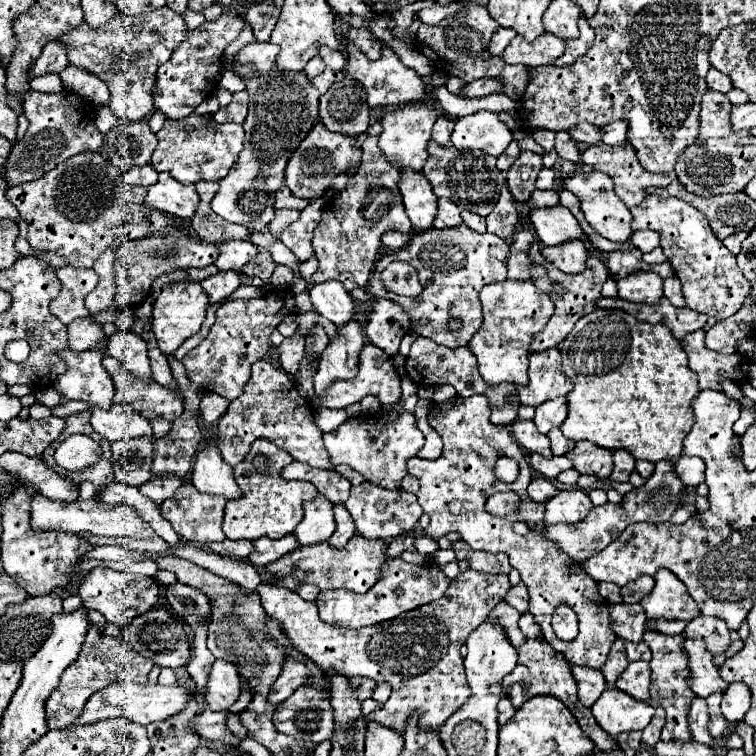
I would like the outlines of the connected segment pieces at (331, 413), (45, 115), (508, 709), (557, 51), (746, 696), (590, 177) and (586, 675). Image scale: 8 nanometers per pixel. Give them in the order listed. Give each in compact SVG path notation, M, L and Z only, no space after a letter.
M319 409L315 416L315 424L321 428L321 432L329 432L339 428L347 420L347 414L344 409Z
M29 88L23 94L23 110L29 120L29 128L21 142L13 144L5 166L5 180L9 186L37 180L41 174L53 170L57 164L81 152L99 152L103 146L103 134L93 122L91 108L73 92L37 92Z
M507 696L499 700L497 710L499 710L499 724L501 724L501 726L507 724L509 720L513 720L513 716L515 716L515 712L517 712L517 708L511 704L511 700L509 700Z
M545 32L533 42L527 42L523 36L515 36L511 44L505 48L503 60L507 64L523 64L527 68L537 68L543 64L551 64L563 52L565 52L565 42Z
M741 682L729 684L729 688L723 694L723 702L721 702L721 712L725 720L731 724L743 720L749 706L751 706L751 690L745 688L745 684Z
M593 170L593 172L575 172L573 176L567 176L561 180L561 186L571 190L575 196L579 196L581 210L585 214L585 220L593 230L597 230L603 238L609 238L613 242L627 242L631 238L631 212L625 206L625 202L615 194L613 190L613 178Z
M573 666L573 676L577 680L579 686L579 700L583 706L591 706L601 692L605 690L605 678L601 674L601 670L593 670L593 668L581 668L581 666Z

